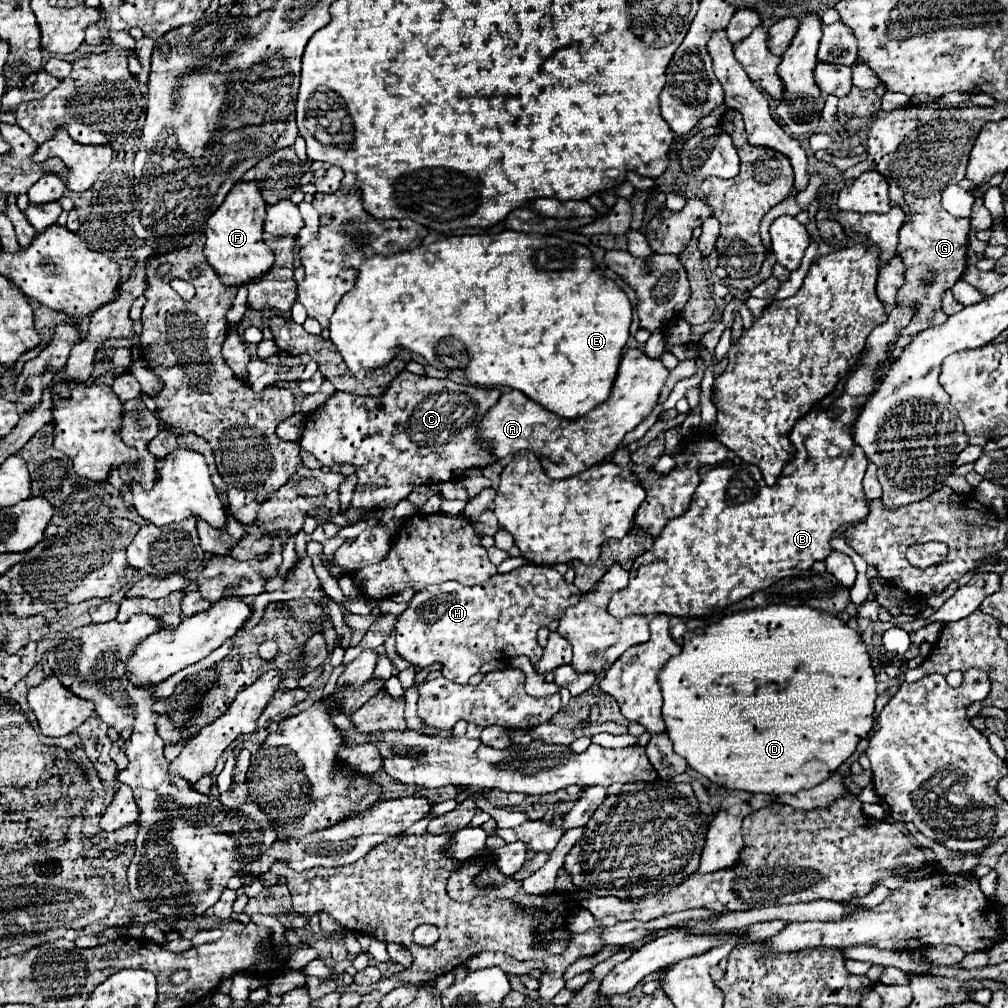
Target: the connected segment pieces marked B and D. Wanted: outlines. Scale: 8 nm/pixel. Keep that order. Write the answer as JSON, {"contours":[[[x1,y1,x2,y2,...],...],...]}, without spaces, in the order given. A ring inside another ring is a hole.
{"contours":[[[913,303,913,305,897,305,897,307,893,307,893,309,889,311,889,319,887,319,885,323,877,325,877,327,871,331,871,335,867,337,867,347,865,347,865,351,863,351,863,357,861,357,861,361,859,361,859,367,849,375,849,379,847,379,847,383,845,383,845,389,843,389,841,397,835,399,835,403,829,407,836,409,833,409,832,413,828,411,811,411,811,413,807,413,807,417,803,417,803,419,797,421,797,425,795,425,793,431,791,431,791,443,795,445,797,451,795,451,795,457,789,461,789,465,783,469,783,473,781,473,777,485,767,487,765,481,763,481,763,477,761,477,761,471,759,471,755,465,749,465,749,463,739,463,739,465,733,465,733,467,723,467,723,465,719,465,719,467,713,467,709,473,705,473,703,479,701,479,701,483,699,483,699,487,697,487,697,491,695,491,695,495,693,495,693,501,691,501,689,509,687,509,681,517,675,517,675,519,671,519,671,521,665,525,665,529,661,531,661,535,655,539,651,551,643,553,641,557,637,557,637,559,633,561,633,569,629,571,629,585,611,597,607,611,609,611,613,617,617,617,617,619,623,619,623,617,627,617,627,615,659,615,659,613,673,615,673,617,683,617,683,619,685,619,685,617,709,619,709,617,717,617,719,613,723,613,729,605,739,603,739,601,745,599,745,597,751,597,755,591,767,589,771,583,775,583,775,581,787,577,789,573,811,569,811,565,813,565,815,561,827,559,827,555,833,551,831,545,829,545,833,533,835,533,839,527,843,527,843,525,857,523,857,521,865,519,867,513,869,513,869,507,867,507,867,501,865,501,863,489,861,489,861,481,863,481,863,475,865,475,865,469,867,469,867,463,869,463,869,461,865,459,863,449,861,449,859,445,855,445,853,434,851,435,851,427,853,428,859,411,863,409,863,405,867,403,867,400,871,397,871,393,875,391,875,383,877,383,877,379,879,379,879,369,881,369,881,365,885,365,885,363,891,359,891,349,889,349,889,347,891,347,893,343,897,343,899,331,901,331,903,327,909,325,909,321,915,317,915,313,917,313,917,305,915,305,915,303]],[[767,605,759,609,743,609,737,613,727,613,721,621,705,625,695,631,687,631,683,635,683,649,679,655,671,657,667,665,659,671,659,687,663,695,663,721,667,727,667,735,673,741,675,753,685,757,691,769,699,771,709,781,727,787,739,789,749,793,767,793,767,795,781,795,781,793,797,793,801,789,811,789,825,779,829,779,841,763,845,763,857,749,857,743,869,735,873,729,873,711,875,711,875,697,877,697,877,681,875,671,871,665,869,649,865,641,839,617,811,609,807,605,791,607,791,605]]]}

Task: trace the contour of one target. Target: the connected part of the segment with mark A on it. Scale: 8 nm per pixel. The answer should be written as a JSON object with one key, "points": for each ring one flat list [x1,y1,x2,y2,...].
{"points":[[627,349,621,359,611,397,597,409,579,419,565,421,563,417,557,417,543,405,525,397,521,391,509,391,503,393,499,401,487,411,483,421,479,421,479,441,489,443,491,453,499,459,519,451,535,453,543,471,551,479,573,477,611,455,623,437,653,411,667,377,669,369,661,367,659,359,649,359,639,349]]}

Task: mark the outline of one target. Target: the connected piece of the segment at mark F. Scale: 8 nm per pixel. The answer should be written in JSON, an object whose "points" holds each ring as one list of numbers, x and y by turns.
{"points":[[237,183,235,189,227,195,223,205,209,217,205,229,205,257,207,263,221,277,225,287,241,287,255,279,261,279,275,263,273,251,263,241,263,221,265,221,265,201,261,199,261,191,251,183]]}

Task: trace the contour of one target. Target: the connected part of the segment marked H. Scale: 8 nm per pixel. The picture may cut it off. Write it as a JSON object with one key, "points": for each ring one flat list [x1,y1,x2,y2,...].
{"points":[[523,565,509,573,497,573,485,583,479,585,461,585,455,581,447,581,441,585,429,585,427,589,413,595,409,607,397,619,397,643,395,651,399,657,409,661,411,665,425,669,433,663,441,663,441,673,445,679,453,683,467,683,471,675,479,671,479,667,493,659,503,657,517,657,527,655,531,663,541,657,543,649,537,643,537,631,547,627,551,621,563,617,565,609,575,605,581,599,581,591,567,583,553,567,539,567,539,565]]}

